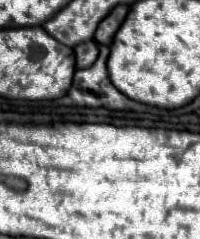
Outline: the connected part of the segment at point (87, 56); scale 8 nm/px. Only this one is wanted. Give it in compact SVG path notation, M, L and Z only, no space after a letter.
M90 40L86 44L78 44L74 48L74 52L76 52L76 66L90 68L94 64L94 60L98 58L98 44L94 40Z

